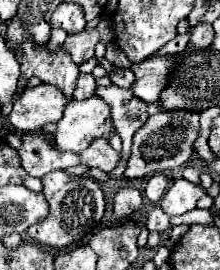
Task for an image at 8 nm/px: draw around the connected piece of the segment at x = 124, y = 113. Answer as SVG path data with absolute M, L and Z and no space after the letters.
M117 86L97 88L95 94L111 106L113 126L123 140L123 158L127 160L129 150L131 150L133 132L137 132L137 128L149 118L149 114L147 114L149 104L145 100L137 98L131 90L123 90Z

